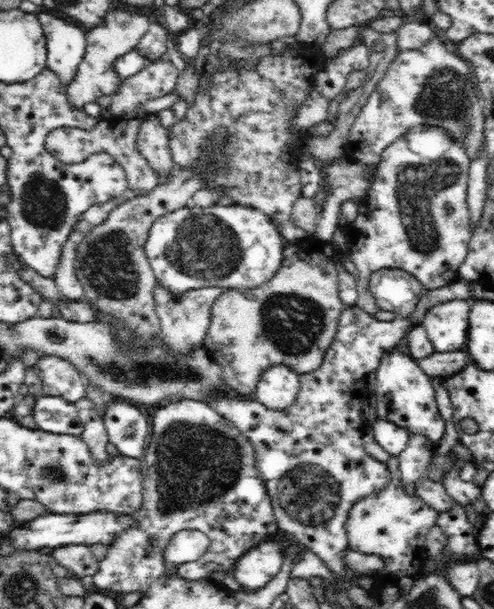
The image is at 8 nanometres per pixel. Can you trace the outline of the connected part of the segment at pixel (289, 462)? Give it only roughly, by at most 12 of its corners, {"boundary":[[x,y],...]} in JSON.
{"boundary":[[434,305],[408,318],[344,308],[286,410],[212,408],[247,436],[279,530],[337,576],[348,512],[394,476],[362,444],[363,391]]}

